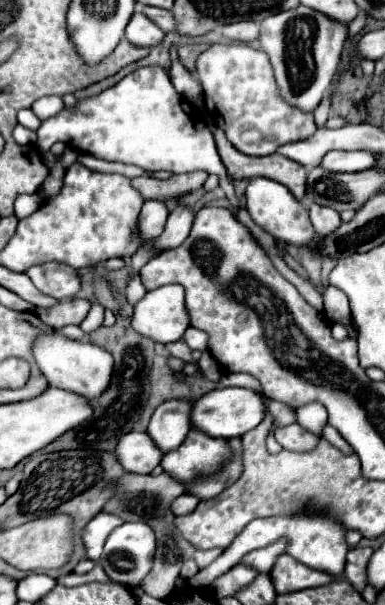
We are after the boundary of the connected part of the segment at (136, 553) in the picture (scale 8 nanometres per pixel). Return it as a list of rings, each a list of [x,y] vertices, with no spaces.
[[[125,522],[109,534],[99,564],[113,582],[137,586],[137,582],[141,582],[141,578],[151,570],[153,554],[155,554],[155,532],[145,522]]]

